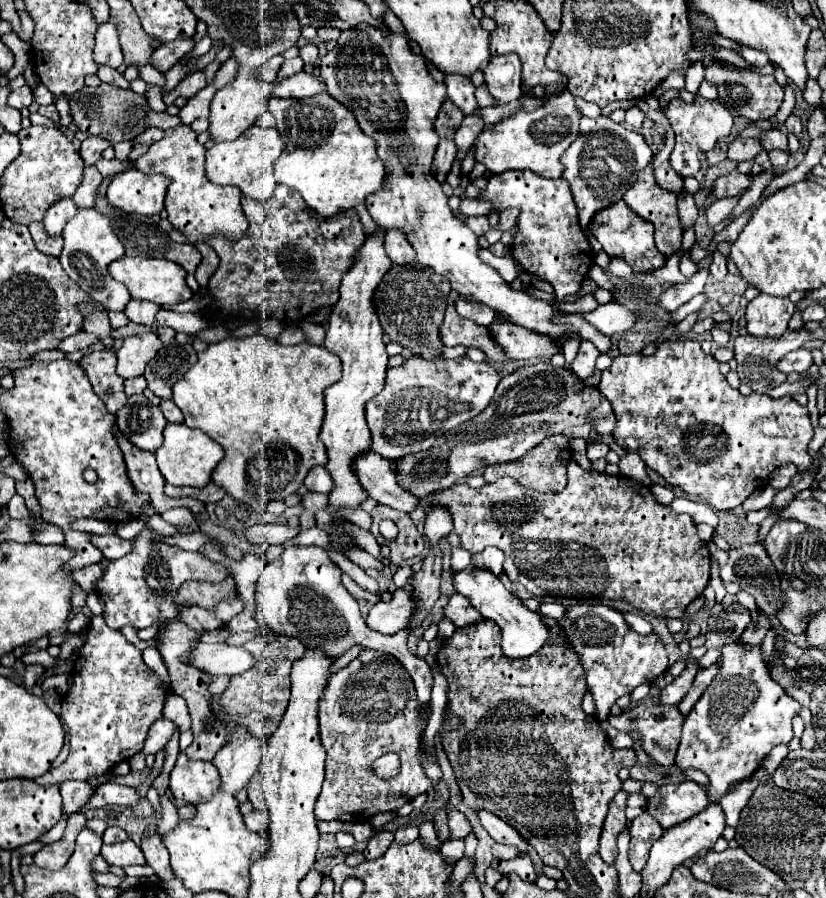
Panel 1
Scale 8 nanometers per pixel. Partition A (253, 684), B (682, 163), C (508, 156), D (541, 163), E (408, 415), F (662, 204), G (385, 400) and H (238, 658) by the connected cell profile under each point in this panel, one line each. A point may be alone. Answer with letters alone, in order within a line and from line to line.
A
B
C D
E G
F
H

